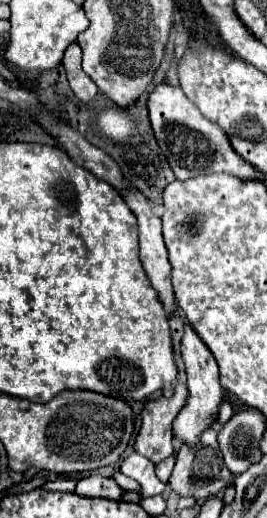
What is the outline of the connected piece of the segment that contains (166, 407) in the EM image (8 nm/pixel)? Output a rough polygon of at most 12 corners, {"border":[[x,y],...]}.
{"border":[[171,398],[145,404],[135,452],[151,462],[173,452],[173,420],[187,398]]}

